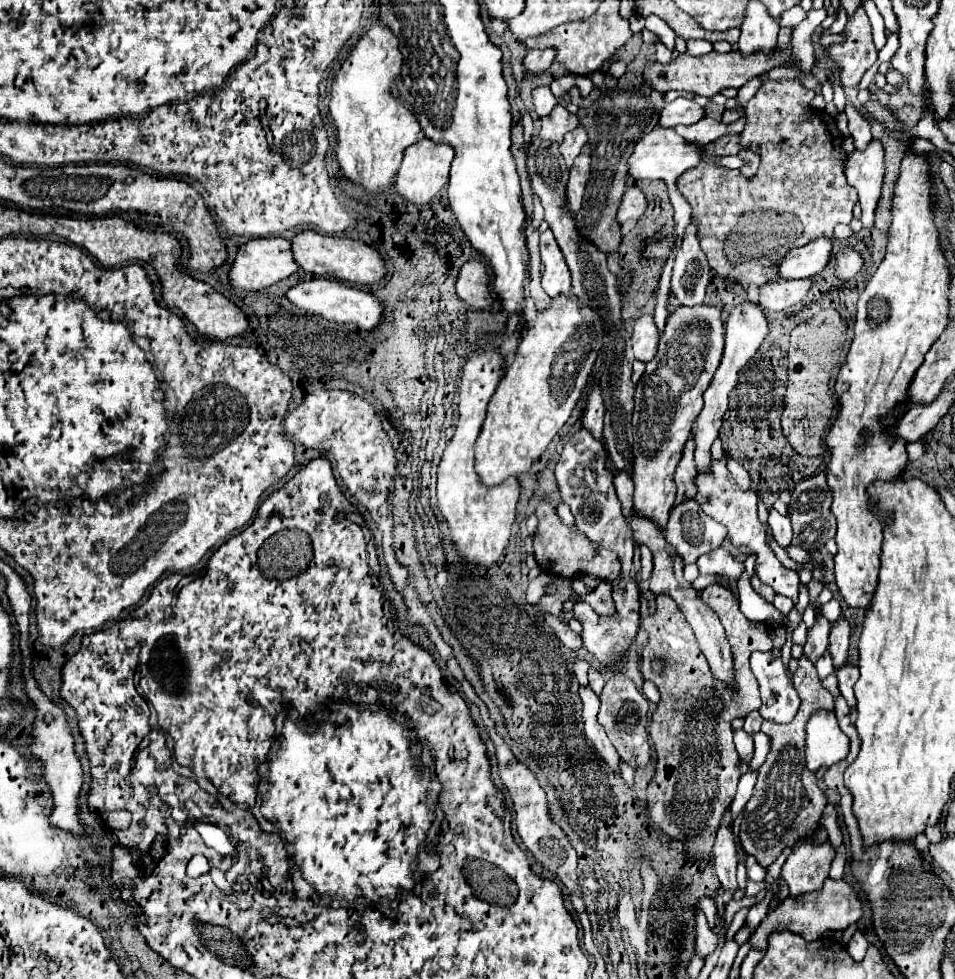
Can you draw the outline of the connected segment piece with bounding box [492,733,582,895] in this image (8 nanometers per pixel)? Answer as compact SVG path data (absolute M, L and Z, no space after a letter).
M496 733L492 735L492 741L496 745L496 757L498 757L498 773L500 779L504 783L504 787L508 789L512 801L514 801L514 811L516 811L516 831L522 839L522 843L526 845L526 849L534 855L534 859L550 873L554 873L564 887L570 891L570 895L580 895L580 887L578 887L578 877L576 877L576 865L578 865L578 855L574 851L574 847L570 845L568 837L564 835L564 831L552 823L550 815L548 815L548 801L546 795L542 791L542 787L538 785L536 777L520 763L516 761L516 757L512 755L512 751L508 749L508 745L502 741L502 737L498 737Z

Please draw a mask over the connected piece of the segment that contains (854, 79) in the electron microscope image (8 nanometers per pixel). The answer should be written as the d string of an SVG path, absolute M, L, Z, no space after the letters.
M862 5L848 19L840 35L844 35L844 41L828 45L826 53L840 67L840 83L844 87L856 86L864 71L878 57L878 50L872 41L872 25Z

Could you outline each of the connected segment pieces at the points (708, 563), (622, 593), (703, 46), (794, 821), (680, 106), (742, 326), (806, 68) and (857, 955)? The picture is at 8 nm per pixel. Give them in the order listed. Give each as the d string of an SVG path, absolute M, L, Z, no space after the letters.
M718 547L718 549L714 549L714 551L706 553L706 555L700 555L696 565L700 569L700 575L724 573L724 575L728 575L732 579L738 579L742 569L744 569L744 563L736 561L726 547Z
M618 579L612 581L612 595L614 595L614 603L616 603L616 615L614 617L600 617L594 613L594 609L588 603L574 603L574 617L580 621L582 625L582 633L580 639L584 643L584 647L594 653L598 657L598 661L606 667L612 667L620 655L628 649L630 641L634 639L636 631L638 631L638 585L634 581L628 583L626 589L618 587Z
M705 40L687 41L686 53L691 56L700 56L713 50L713 44Z
M802 657L798 665L800 665L798 673L794 673L794 689L798 691L802 701L800 709L796 717L786 725L774 721L762 723L762 731L770 737L770 753L764 765L760 767L756 785L766 785L766 787L754 789L754 797L744 807L744 817L738 833L748 855L756 857L764 869L768 869L776 861L776 857L782 853L782 849L788 843L796 843L802 837L802 833L812 833L818 827L824 807L828 805L826 795L816 785L816 775L812 771L806 771L804 729L806 723L810 721L810 715L814 715L814 711L834 711L834 697L828 689L822 687L816 667L806 657Z
M674 99L666 103L666 107L660 111L658 125L660 127L676 127L676 125L690 125L704 117L704 109L696 105L692 99Z
M742 303L740 307L736 307L730 313L730 319L726 323L726 343L724 343L722 361L718 365L718 371L714 373L714 379L712 379L710 387L704 393L704 407L698 415L698 431L696 431L696 437L694 437L694 441L696 441L694 457L696 457L696 469L700 469L700 471L710 471L710 463L712 463L710 447L718 437L722 417L728 409L728 393L734 389L734 385L738 381L738 371L754 357L754 353L762 345L766 333L768 333L768 321L764 317L764 311L756 303Z
M810 9L808 19L804 19L792 31L792 41L790 41L792 65L806 74L811 73L814 67L814 43L812 43L810 35L824 21L824 17L826 17L826 9Z
M857 930L846 947L848 953L855 961L862 961L866 955L869 944L865 936L863 932Z

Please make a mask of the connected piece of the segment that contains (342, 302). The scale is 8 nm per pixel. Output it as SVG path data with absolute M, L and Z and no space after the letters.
M310 279L310 281L296 283L294 287L290 287L286 291L286 299L290 303L294 303L298 309L304 309L314 315L322 315L328 321L356 323L364 329L374 329L382 319L382 303L372 293L364 293L354 287L346 287L344 283L334 281L334 279Z

